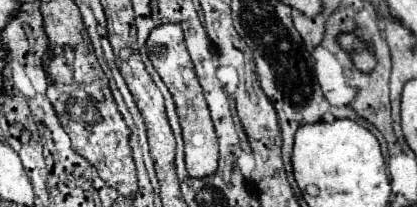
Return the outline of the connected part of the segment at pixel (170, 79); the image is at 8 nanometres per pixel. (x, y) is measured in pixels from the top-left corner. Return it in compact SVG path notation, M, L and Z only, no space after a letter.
M161 24L157 30L151 30L147 38L147 54L155 70L159 72L161 80L169 88L175 100L175 110L179 116L179 124L183 130L183 140L185 140L185 166L189 176L193 178L203 178L211 172L217 170L217 134L209 116L209 108L205 102L205 96L201 92L201 86L197 82L193 62L185 50L183 42L183 30L179 24Z

